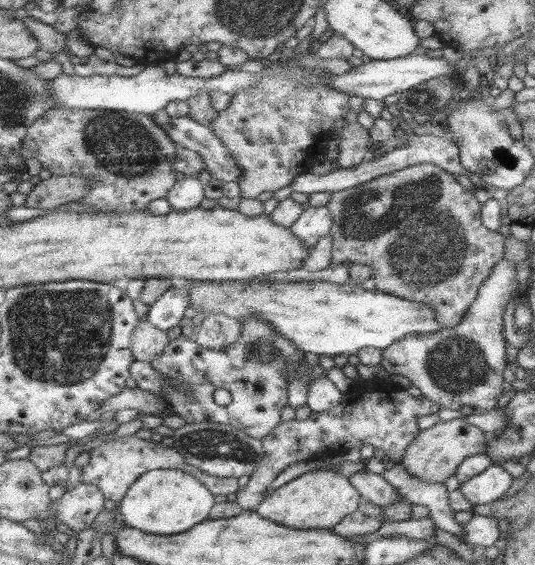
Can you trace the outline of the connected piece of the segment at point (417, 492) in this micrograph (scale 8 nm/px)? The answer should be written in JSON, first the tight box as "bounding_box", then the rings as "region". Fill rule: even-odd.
{"bounding_box":[378,463,463,536],"region":[[[396,463],[391,469],[384,470],[378,475],[378,480],[382,482],[387,489],[396,489],[397,493],[412,506],[424,506],[428,510],[428,518],[432,524],[439,530],[454,536],[460,536],[463,533],[463,527],[453,519],[453,510],[449,507],[448,491],[443,483],[429,483],[421,481],[412,474],[406,472],[402,464]]]}

